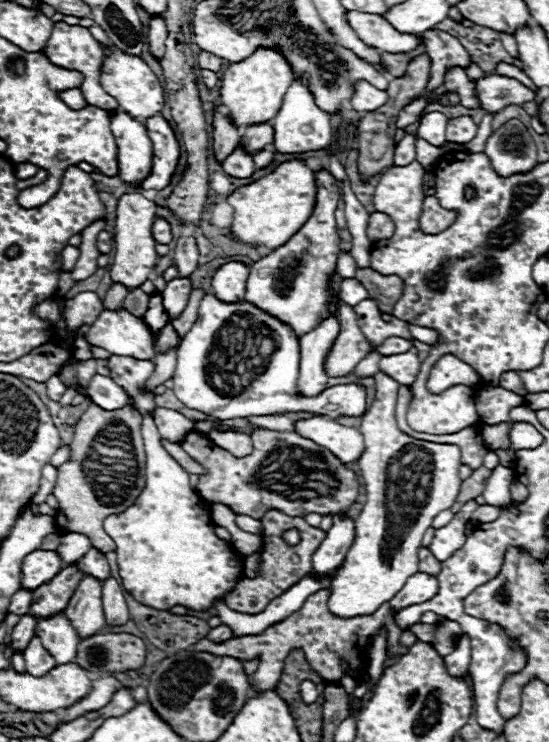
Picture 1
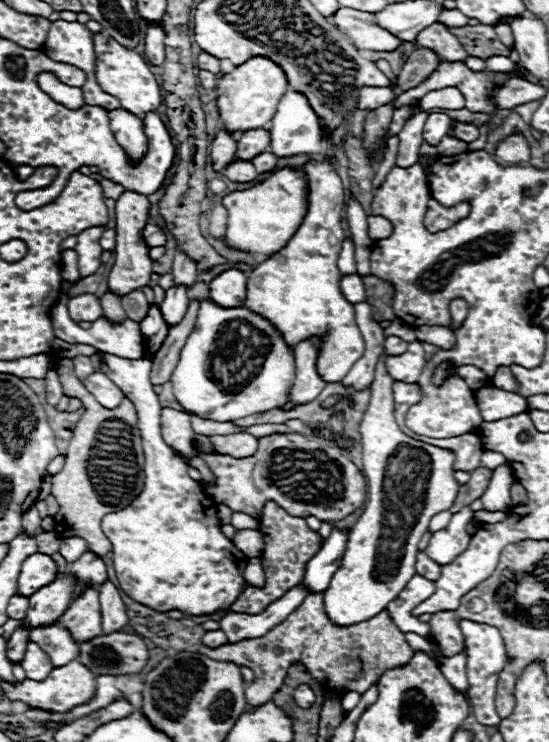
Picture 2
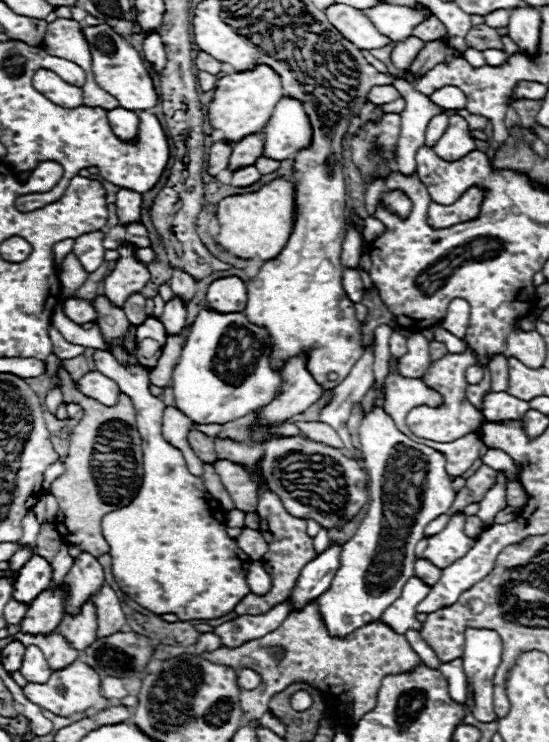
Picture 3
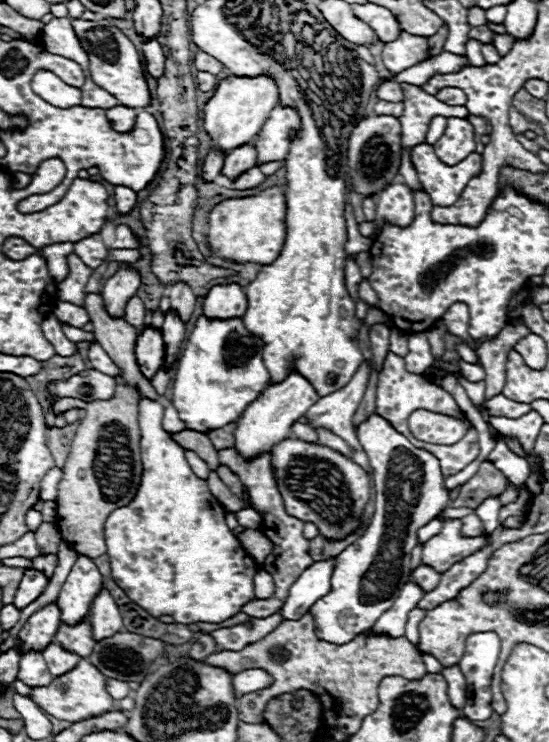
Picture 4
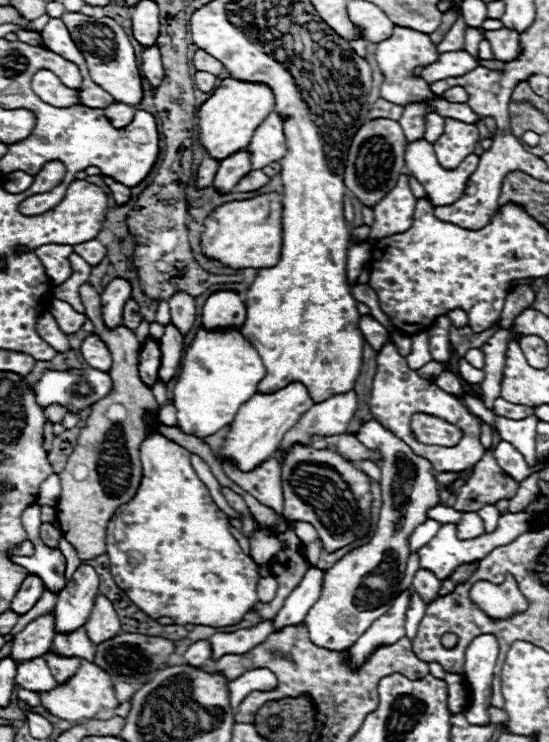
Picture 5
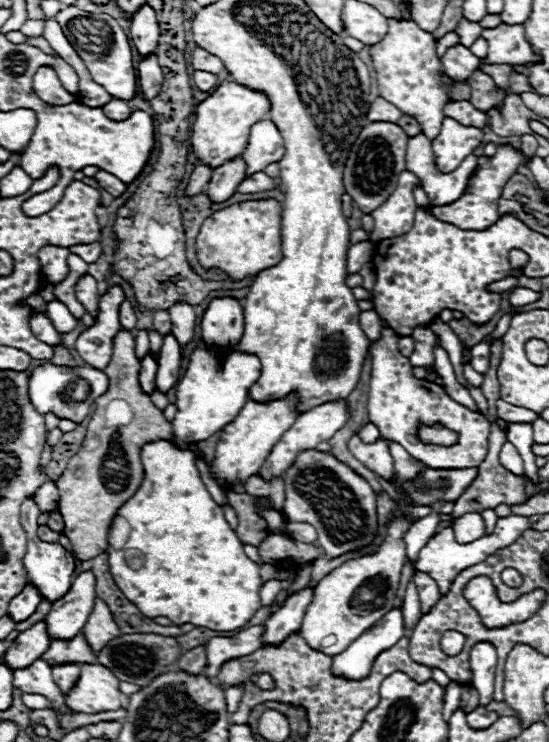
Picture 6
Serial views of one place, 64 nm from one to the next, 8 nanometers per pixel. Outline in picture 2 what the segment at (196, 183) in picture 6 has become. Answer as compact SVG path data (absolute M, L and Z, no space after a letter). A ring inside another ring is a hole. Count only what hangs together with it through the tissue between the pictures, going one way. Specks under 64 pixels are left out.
M228 130L218 132L218 136L212 140L212 146L210 146L210 158L212 158L214 170L222 170L224 166L228 166L228 162L236 154L236 146L238 142L232 134L228 134Z

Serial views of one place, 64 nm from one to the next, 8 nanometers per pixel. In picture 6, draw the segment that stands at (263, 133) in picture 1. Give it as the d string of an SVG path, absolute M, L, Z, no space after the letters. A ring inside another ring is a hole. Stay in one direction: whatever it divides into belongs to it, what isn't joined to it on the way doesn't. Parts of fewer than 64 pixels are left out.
M234 158L232 162L226 162L224 166L212 172L212 180L208 182L206 192L214 202L222 202L234 194L236 186L244 178L246 178L246 162L242 158Z

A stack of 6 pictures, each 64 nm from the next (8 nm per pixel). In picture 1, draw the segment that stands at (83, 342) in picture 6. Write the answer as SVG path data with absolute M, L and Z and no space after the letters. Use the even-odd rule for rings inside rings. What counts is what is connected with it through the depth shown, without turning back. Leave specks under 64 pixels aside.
M130 192L120 196L118 208L116 208L116 228L114 228L114 262L110 270L110 276L114 282L122 282L130 288L136 288L150 276L150 270L156 266L158 242L152 238L156 208L158 208L156 202L144 198L140 192ZM112 356L112 358L108 358L108 366L110 366L110 372L112 372L110 374L112 380L130 394L132 406L144 416L142 436L144 436L144 448L146 448L146 488L136 498L134 506L124 510L122 514L114 514L114 516L104 520L104 530L116 542L122 586L138 602L144 602L144 604L156 608L156 610L168 610L176 604L182 604L186 608L192 608L192 610L212 608L212 600L222 598L242 578L242 556L232 550L230 542L220 540L212 532L210 506L190 488L188 472L160 444L158 428L156 428L154 420L148 416L148 410L156 408L154 396L152 394L138 394L138 386L144 384L152 376L154 362L124 358L124 356Z

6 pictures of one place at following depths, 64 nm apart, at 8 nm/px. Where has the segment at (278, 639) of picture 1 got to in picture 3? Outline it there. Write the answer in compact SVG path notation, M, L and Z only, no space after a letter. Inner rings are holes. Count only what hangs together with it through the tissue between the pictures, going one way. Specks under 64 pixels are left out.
M318 600L308 602L308 606L298 612L292 612L282 622L282 626L278 626L264 638L244 642L244 646L238 648L222 646L218 650L204 652L202 656L214 664L226 664L236 670L252 668L260 674L262 682L258 688L242 690L242 720L260 718L268 710L268 702L274 694L282 692L290 682L304 680L310 686L318 688L324 694L328 706L338 710L338 716L350 720L352 726L376 706L376 692L386 674L412 670L420 660L418 654L410 648L408 640L402 634L396 634L382 620L370 622L368 626L362 626L360 630L354 630L344 638L330 636L320 616ZM348 700L354 700L354 706L350 710L340 710L340 704Z

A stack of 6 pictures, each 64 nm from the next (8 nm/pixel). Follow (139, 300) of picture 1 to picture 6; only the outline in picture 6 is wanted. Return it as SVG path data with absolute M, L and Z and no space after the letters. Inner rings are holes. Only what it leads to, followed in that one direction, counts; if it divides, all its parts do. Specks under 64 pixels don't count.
M126 300L126 302L120 306L120 324L122 324L122 328L132 330L132 328L136 328L136 322L138 322L138 318L136 318L134 306Z

